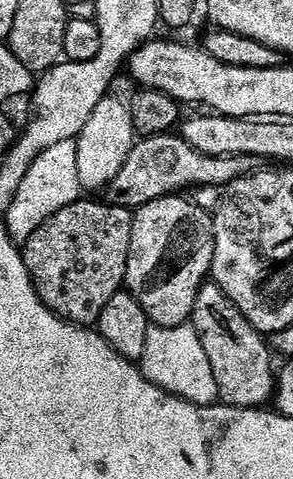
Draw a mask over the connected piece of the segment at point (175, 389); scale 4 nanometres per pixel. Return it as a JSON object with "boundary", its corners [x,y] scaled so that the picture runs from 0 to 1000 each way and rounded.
{"boundary":[[[515,678],[478,770],[522,806],[539,806],[567,823],[618,831],[625,839],[672,848],[724,848],[744,839],[737,785],[724,785],[724,760],[710,760],[696,718],[683,718],[683,701],[669,701],[659,678],[587,685]]]}

